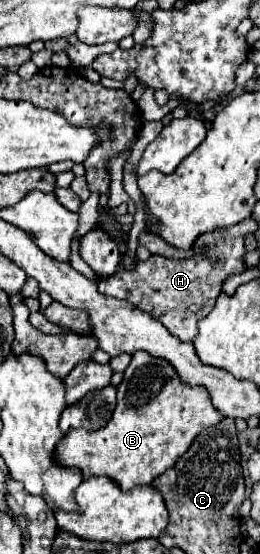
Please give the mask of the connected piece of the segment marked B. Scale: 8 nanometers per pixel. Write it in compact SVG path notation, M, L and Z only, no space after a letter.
M140 350L132 354L122 386L118 386L118 404L112 420L96 432L86 434L86 430L72 430L72 434L66 434L56 446L56 460L64 466L80 468L84 480L90 476L108 476L116 480L122 490L130 490L134 486L152 484L152 480L180 460L202 430L216 426L222 418L224 416L212 406L204 386L180 382L170 362L152 358L152 354Z

